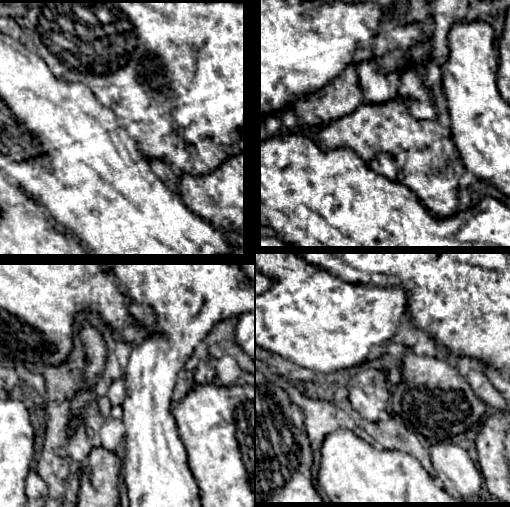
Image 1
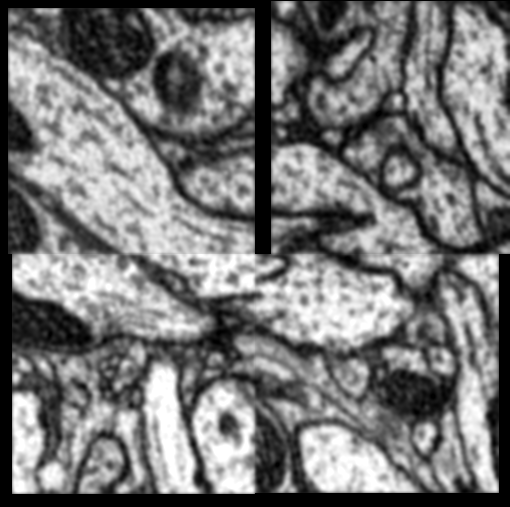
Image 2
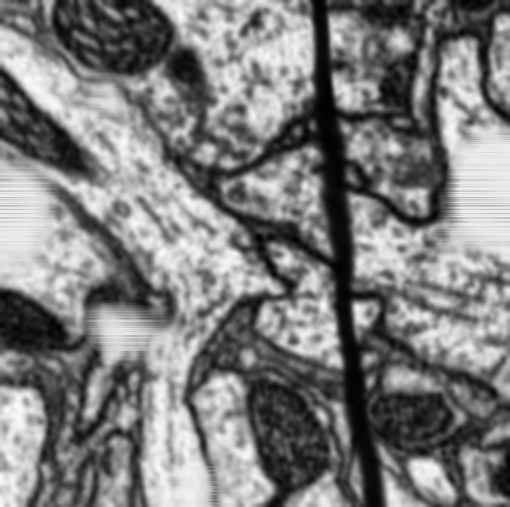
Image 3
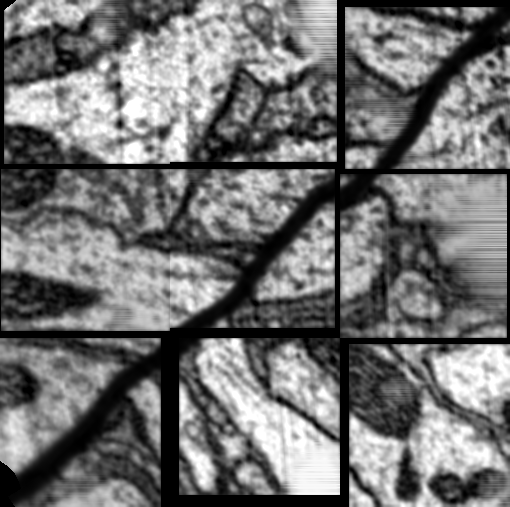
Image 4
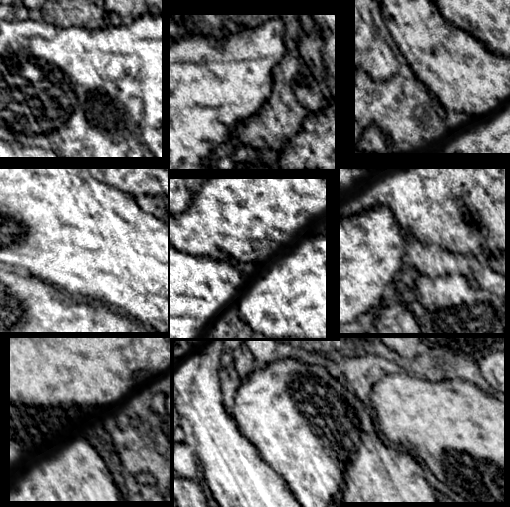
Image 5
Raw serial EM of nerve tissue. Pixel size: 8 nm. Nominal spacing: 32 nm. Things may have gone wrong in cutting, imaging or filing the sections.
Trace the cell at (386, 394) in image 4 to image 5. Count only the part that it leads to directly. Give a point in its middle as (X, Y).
(353, 493)

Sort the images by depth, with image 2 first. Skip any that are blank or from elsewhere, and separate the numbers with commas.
2, 5, 1, 3, 4

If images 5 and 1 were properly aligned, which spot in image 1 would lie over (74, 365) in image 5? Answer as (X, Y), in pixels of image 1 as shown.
(28, 286)

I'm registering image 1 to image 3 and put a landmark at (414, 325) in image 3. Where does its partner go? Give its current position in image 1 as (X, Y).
(437, 318)

